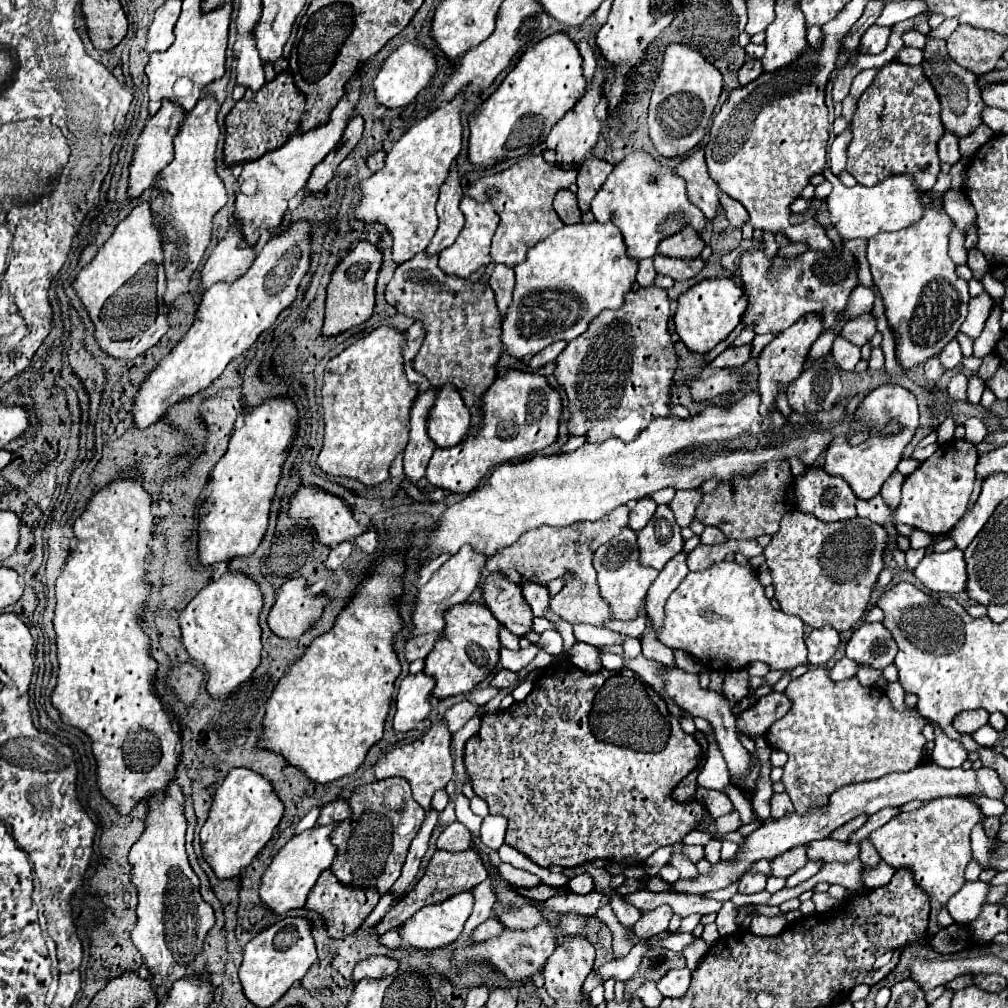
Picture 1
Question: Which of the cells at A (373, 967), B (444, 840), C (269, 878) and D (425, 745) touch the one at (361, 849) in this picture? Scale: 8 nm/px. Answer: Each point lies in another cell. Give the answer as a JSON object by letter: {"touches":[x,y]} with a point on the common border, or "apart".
{"A":"apart","B":"apart","C":{"touches":[334,844]},"D":{"touches":[419,804]}}

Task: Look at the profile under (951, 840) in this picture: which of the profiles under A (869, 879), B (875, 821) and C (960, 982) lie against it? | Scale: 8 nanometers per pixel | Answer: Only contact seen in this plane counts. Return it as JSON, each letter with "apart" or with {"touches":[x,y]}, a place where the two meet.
{"A":{"touches":[889,865]},"B":{"touches":[883,824]},"C":"apart"}

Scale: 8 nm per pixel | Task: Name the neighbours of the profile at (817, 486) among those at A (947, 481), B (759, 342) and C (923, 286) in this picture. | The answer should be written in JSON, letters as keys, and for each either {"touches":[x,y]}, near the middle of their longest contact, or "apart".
{"A":{"touches":[856,507]},"B":"apart","C":"apart"}

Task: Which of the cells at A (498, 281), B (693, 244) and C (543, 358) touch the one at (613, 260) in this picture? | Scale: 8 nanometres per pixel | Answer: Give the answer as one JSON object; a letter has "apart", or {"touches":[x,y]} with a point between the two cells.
{"A":{"touches":[512,294]},"B":"apart","C":{"touches":[551,343]}}

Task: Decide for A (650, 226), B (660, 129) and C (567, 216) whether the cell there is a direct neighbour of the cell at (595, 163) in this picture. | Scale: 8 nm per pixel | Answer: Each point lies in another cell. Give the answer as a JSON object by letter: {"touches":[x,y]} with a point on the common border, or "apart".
{"A":{"touches":[600,187]},"B":"apart","C":{"touches":[577,203]}}

